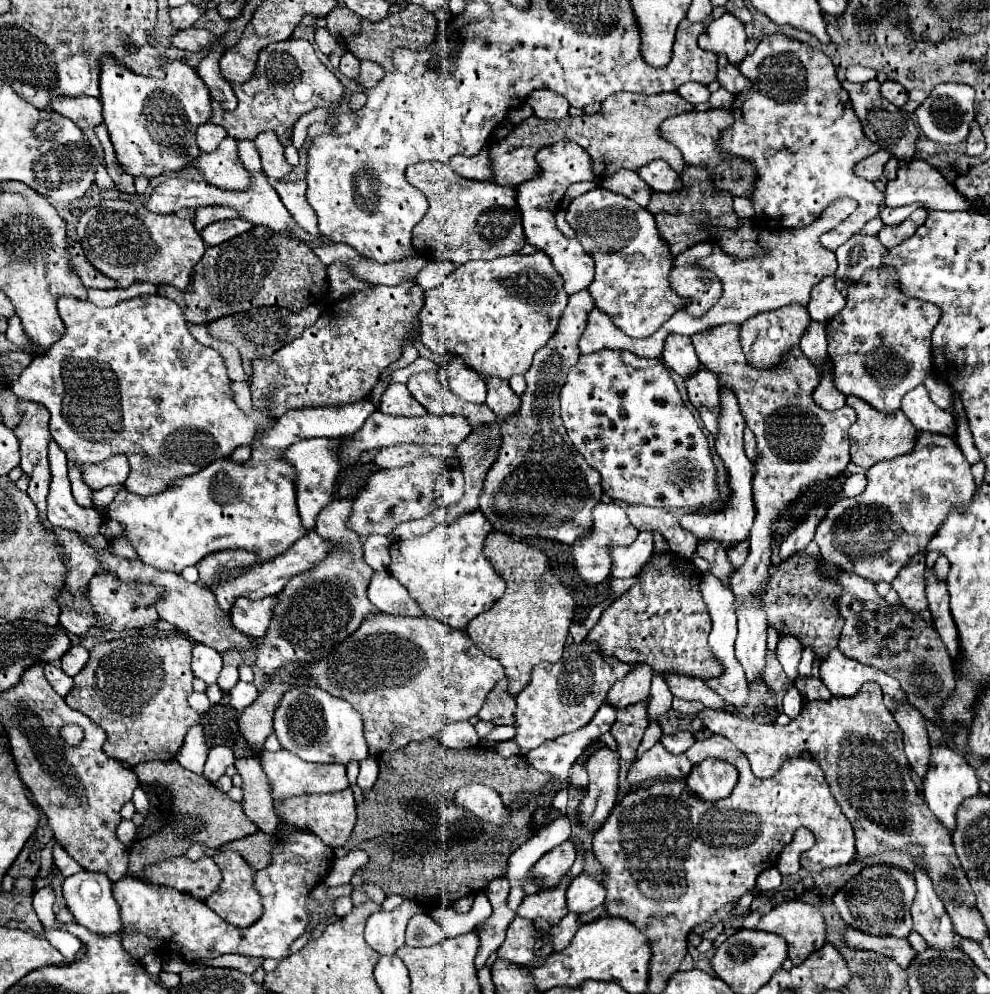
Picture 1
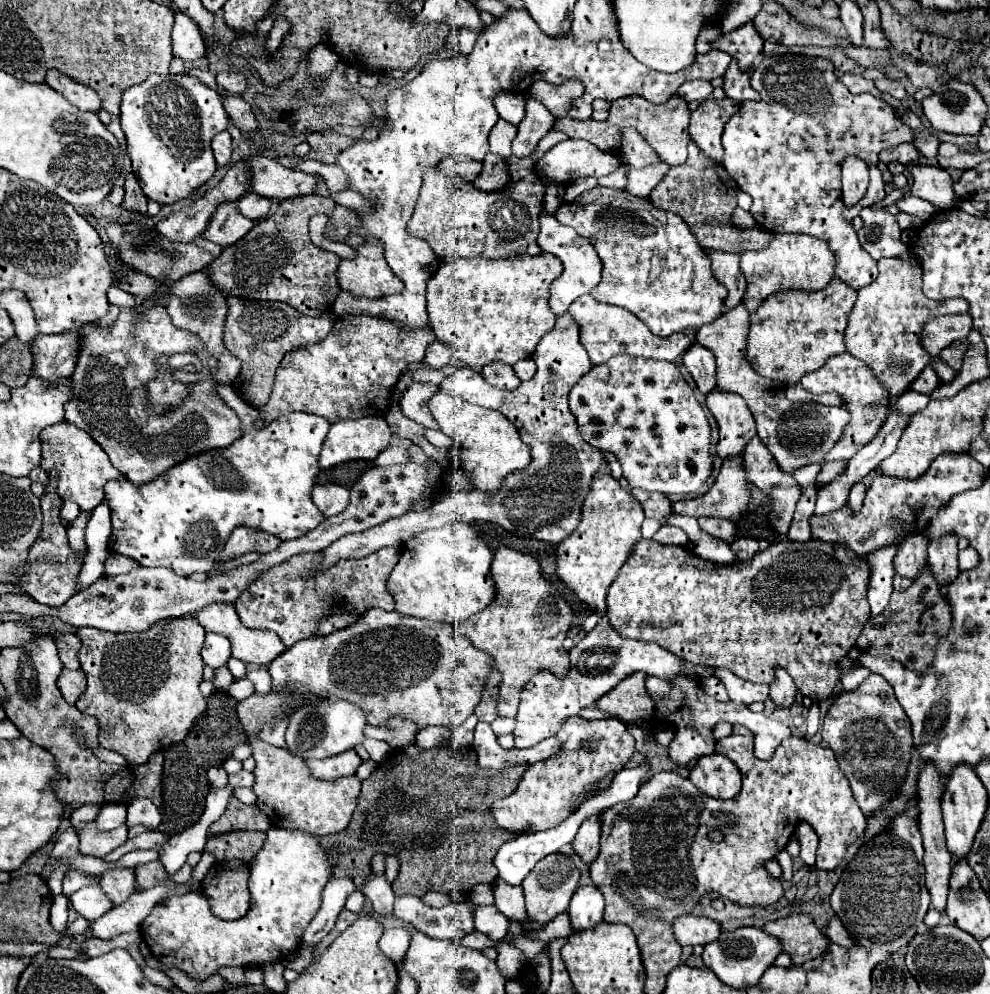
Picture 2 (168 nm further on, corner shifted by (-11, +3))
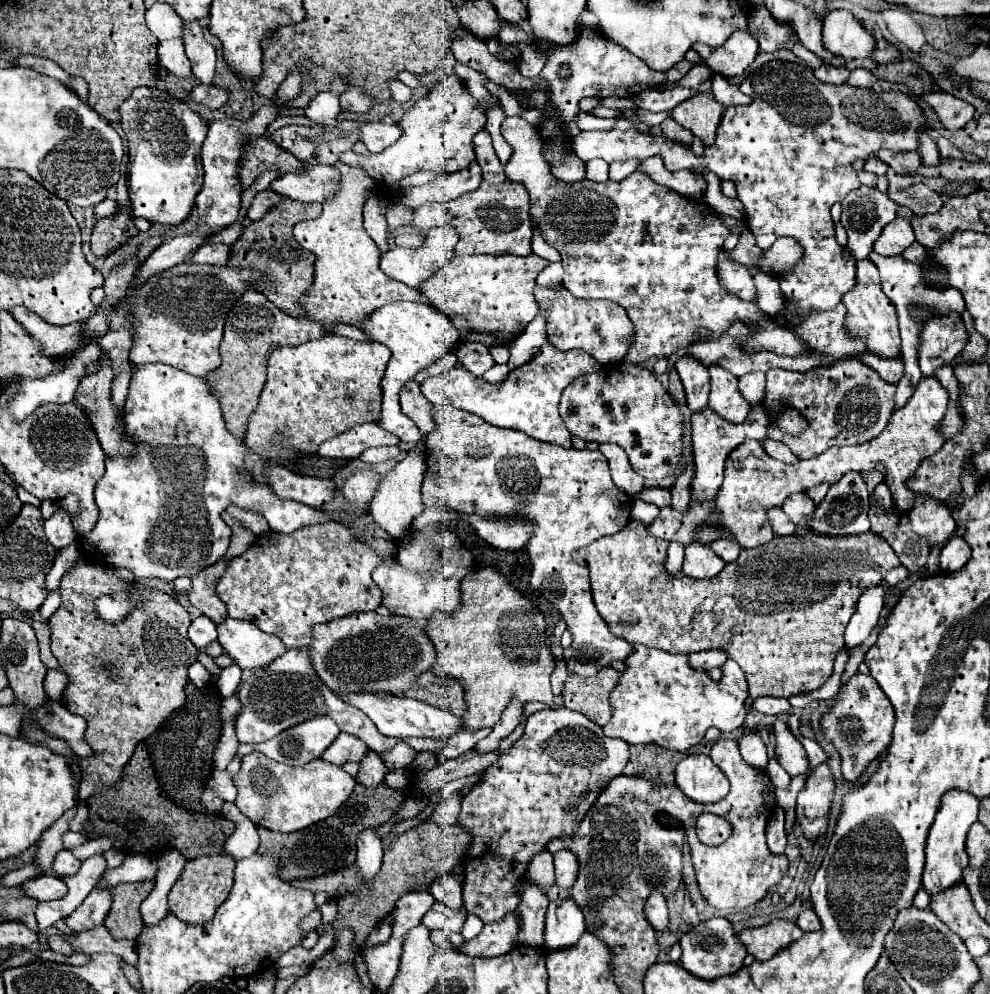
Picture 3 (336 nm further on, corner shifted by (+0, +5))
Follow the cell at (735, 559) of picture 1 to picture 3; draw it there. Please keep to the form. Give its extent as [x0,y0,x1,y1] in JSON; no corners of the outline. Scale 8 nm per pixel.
[709,539,741,563]

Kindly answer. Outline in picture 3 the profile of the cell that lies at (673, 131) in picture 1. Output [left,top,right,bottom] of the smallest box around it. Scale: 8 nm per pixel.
[671,93,725,145]

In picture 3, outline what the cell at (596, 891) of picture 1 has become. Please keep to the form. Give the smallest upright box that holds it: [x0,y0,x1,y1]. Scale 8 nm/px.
[545,897,585,949]

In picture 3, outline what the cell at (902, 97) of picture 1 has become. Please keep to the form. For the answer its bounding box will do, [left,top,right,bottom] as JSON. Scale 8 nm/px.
[847,69,877,87]

